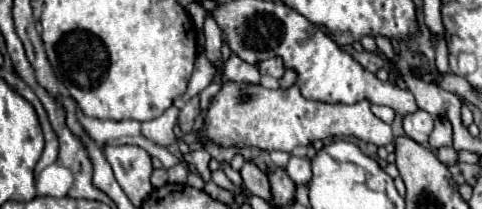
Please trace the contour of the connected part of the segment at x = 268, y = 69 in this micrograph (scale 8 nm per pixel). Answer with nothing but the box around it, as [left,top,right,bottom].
[259,59,285,79]

